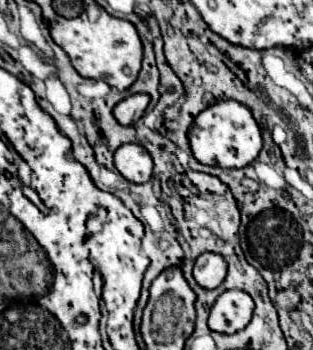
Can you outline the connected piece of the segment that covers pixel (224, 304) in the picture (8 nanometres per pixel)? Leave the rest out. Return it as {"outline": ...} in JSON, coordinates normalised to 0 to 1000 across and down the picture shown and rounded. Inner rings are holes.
{"outline":[[[735,829],[709,834],[684,863],[665,909],[665,931],[690,949],[754,949],[773,943],[812,891],[812,857],[792,834]]]}

